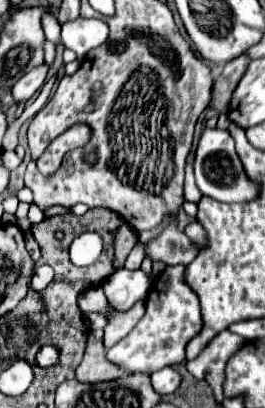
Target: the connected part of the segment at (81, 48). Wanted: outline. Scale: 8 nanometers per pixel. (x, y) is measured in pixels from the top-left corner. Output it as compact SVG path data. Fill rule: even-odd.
M77 18L61 26L63 46L73 50L79 60L83 60L89 50L99 48L103 42L107 42L107 36L109 36L109 28L107 22L103 20Z

